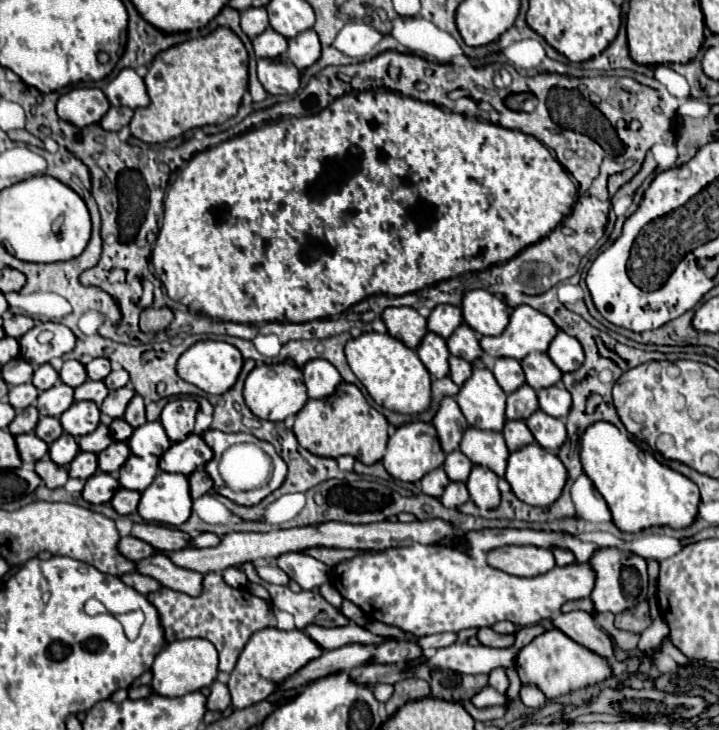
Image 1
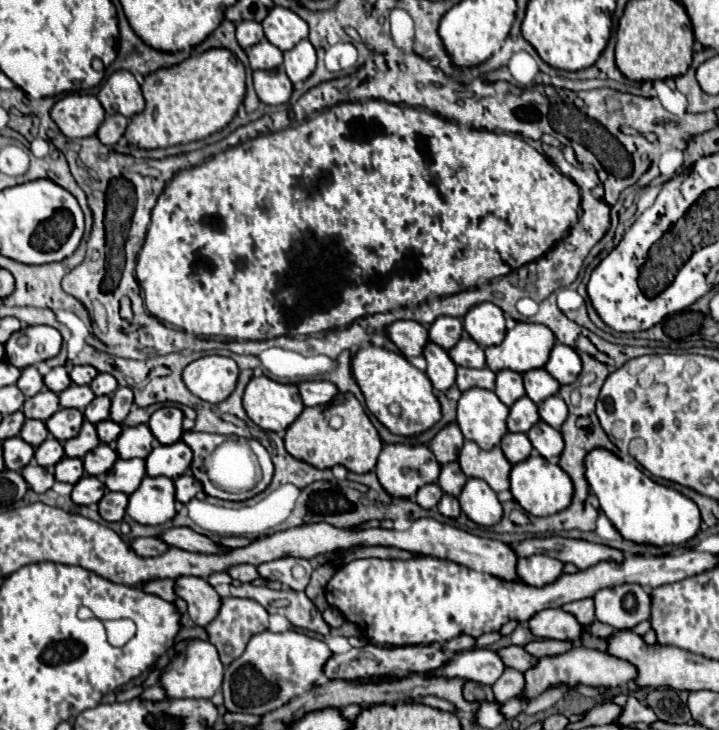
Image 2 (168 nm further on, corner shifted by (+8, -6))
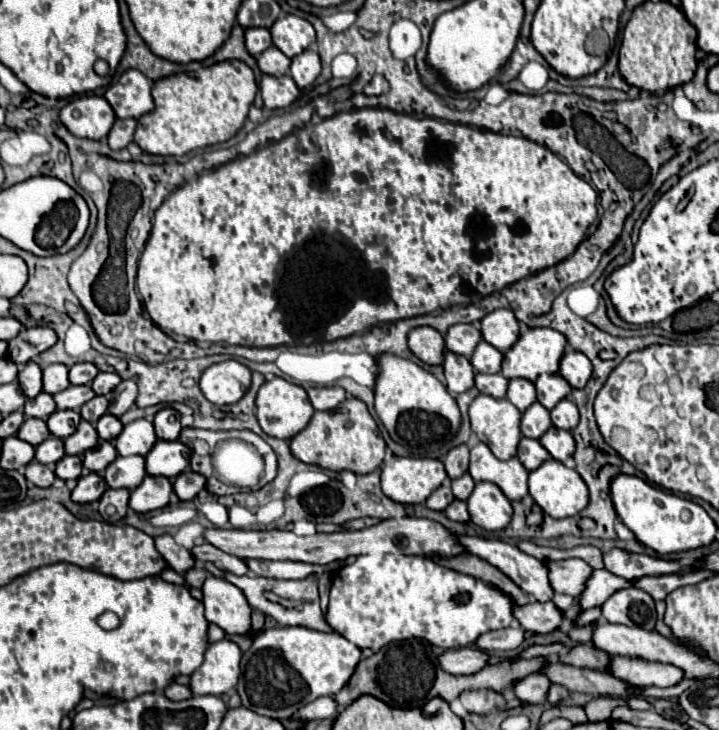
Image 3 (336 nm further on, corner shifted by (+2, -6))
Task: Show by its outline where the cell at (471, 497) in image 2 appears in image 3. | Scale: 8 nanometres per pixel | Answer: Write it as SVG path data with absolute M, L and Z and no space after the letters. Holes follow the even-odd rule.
M478 482L466 500L470 520L484 530L502 530L512 520L512 506L504 492L492 482Z

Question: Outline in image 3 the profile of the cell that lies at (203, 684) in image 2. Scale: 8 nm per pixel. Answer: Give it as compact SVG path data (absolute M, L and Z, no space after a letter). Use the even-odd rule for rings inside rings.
M220 640L208 646L204 662L190 674L190 690L194 696L220 696L234 690L240 676L240 648L230 640Z

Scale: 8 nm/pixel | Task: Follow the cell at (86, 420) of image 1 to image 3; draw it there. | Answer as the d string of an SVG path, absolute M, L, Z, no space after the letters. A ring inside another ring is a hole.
M56 410L50 418L48 418L48 430L56 436L56 438L68 438L76 432L78 424L80 424L80 414L74 410Z

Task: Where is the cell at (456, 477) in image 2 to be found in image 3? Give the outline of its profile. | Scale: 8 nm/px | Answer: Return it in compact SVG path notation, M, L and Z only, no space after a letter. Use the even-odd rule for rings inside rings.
M466 472L466 474L462 474L460 478L450 480L450 488L452 488L452 492L454 492L454 496L456 496L458 500L468 500L468 496L470 496L470 492L472 492L472 488L474 488L474 480L472 480L472 476Z

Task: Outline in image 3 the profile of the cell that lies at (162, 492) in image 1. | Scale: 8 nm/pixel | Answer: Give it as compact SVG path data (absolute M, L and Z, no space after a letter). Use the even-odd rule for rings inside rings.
M146 476L144 482L130 494L130 508L138 514L162 510L170 504L172 482L164 476Z

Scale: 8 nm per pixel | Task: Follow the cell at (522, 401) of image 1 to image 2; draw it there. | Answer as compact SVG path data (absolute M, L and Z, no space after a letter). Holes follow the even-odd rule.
M528 396L520 398L510 408L510 416L508 416L508 430L510 432L528 432L538 422L540 422L538 406L532 400L528 400Z

